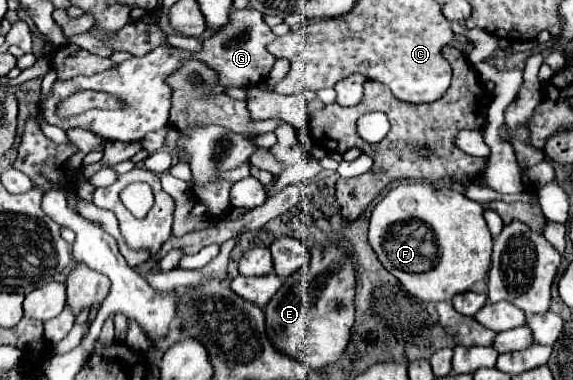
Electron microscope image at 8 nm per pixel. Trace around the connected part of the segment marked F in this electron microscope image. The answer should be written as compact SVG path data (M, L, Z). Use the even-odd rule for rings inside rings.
M401 183L399 187L391 189L391 191L375 205L375 209L373 209L373 213L371 213L371 219L369 219L369 243L371 243L373 251L377 253L379 261L383 263L383 267L385 267L391 275L395 275L411 295L415 295L417 299L423 299L423 301L433 301L433 303L437 303L437 301L451 301L457 293L465 293L465 291L469 291L477 281L483 281L483 279L487 277L487 271L489 271L489 265L491 265L491 247L493 247L493 243L491 243L491 233L489 233L487 223L485 223L485 219L483 219L483 207L481 207L479 203L467 199L463 193L457 193L457 191L453 191L453 189L435 189L435 187L429 185L429 183Z

